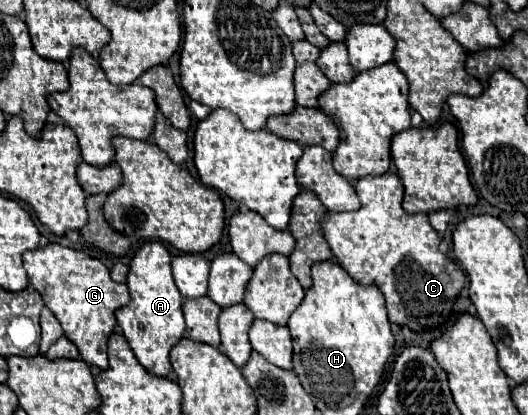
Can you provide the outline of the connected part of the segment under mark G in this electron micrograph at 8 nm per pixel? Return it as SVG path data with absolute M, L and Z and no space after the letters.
M56 242L28 250L22 258L30 284L42 294L46 306L60 320L64 334L78 346L82 360L104 370L104 366L108 366L106 342L116 326L114 312L130 302L126 284L114 282L110 270L98 258Z

